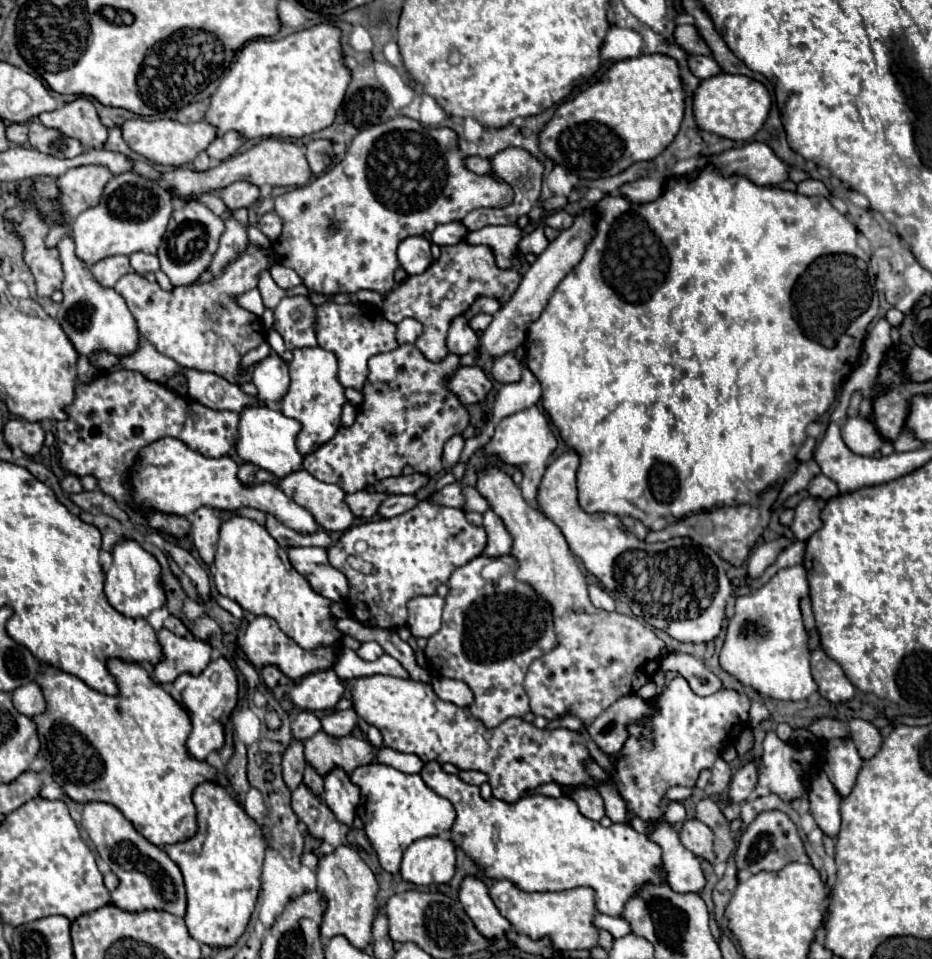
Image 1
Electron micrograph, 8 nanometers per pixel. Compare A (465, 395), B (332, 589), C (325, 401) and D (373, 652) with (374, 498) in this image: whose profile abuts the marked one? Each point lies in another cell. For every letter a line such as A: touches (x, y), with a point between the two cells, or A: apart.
A: apart
B: apart
C: apart
D: apart

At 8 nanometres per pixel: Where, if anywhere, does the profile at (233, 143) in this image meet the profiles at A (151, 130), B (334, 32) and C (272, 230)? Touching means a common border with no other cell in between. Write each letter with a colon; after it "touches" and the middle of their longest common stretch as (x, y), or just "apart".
A: touches (210, 143)
B: touches (237, 131)
C: apart

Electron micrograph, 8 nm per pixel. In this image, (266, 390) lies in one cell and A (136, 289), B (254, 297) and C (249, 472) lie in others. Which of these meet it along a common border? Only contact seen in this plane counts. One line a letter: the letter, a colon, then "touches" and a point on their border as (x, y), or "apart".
A: touches (252, 372)
B: apart
C: apart

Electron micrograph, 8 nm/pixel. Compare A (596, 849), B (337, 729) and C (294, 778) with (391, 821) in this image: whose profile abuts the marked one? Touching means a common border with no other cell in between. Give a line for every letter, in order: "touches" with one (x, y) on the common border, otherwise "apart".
A: touches (444, 798)
B: apart
C: apart

